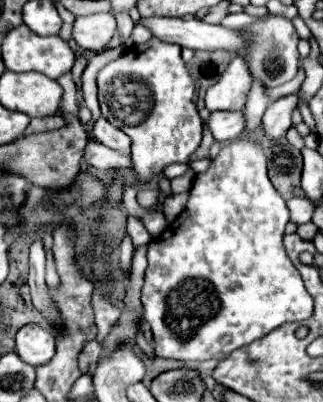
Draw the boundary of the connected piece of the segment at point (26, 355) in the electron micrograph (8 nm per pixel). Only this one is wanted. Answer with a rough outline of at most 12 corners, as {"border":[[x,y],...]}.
{"border":[[38,323],[16,333],[16,353],[34,367],[48,363],[54,335]]}

